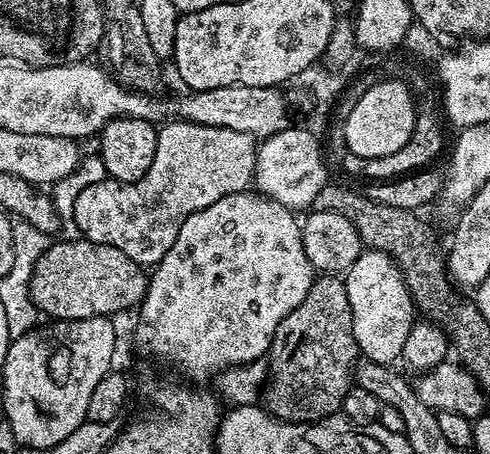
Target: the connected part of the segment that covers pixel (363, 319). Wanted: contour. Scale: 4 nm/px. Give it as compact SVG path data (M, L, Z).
M366 248L343 275L347 303L351 305L351 327L360 356L366 362L392 366L407 343L407 335L415 323L412 296L398 269L397 262L386 253Z

